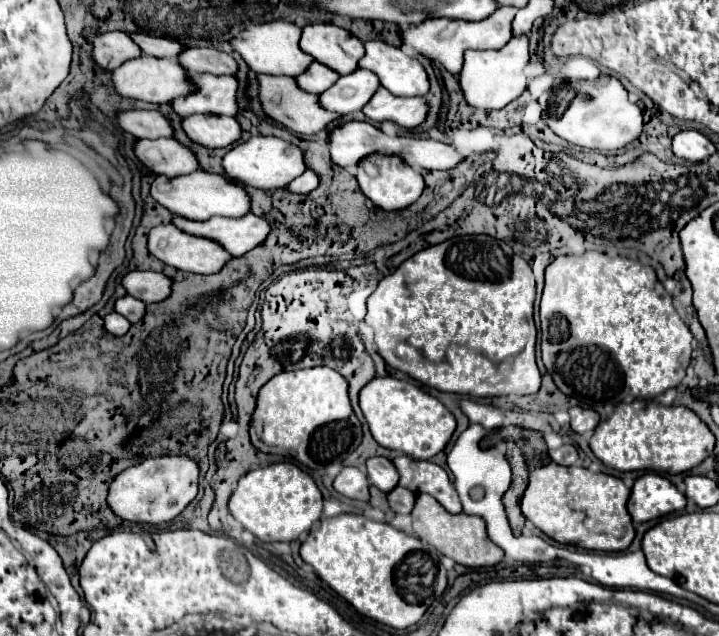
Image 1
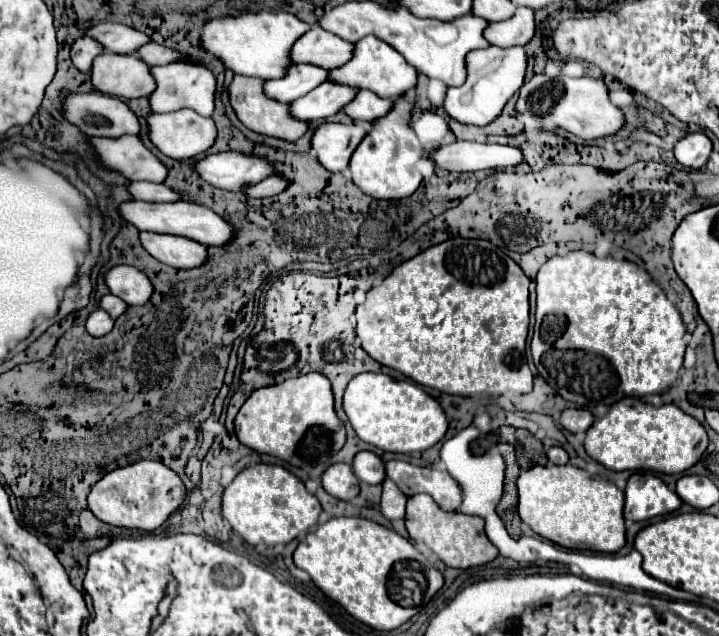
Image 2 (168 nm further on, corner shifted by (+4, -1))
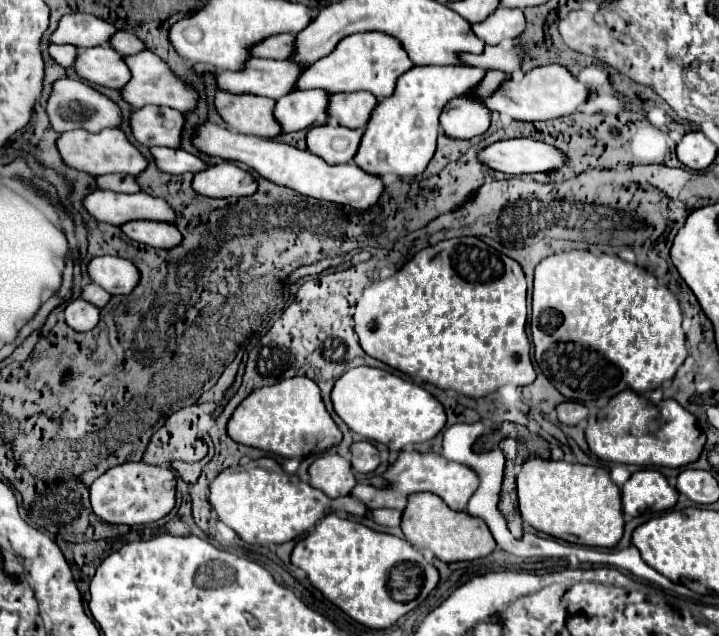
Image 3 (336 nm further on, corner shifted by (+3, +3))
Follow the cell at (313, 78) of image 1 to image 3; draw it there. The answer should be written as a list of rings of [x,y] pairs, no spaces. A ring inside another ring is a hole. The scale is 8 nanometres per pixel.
[[[251,58],[243,70],[219,70],[215,74],[217,90],[231,94],[255,94],[267,98],[281,98],[295,90],[295,82],[303,66],[289,60],[265,60]]]

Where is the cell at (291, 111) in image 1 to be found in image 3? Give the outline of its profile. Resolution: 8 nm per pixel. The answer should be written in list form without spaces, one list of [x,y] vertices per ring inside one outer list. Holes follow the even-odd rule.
[[[227,92],[215,94],[215,108],[229,128],[237,132],[259,130],[261,138],[275,138],[281,134],[281,128],[273,118],[273,106],[275,102],[263,96],[233,96]]]

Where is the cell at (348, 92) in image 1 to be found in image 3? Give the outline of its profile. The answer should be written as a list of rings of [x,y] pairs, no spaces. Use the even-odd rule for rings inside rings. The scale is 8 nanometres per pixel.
[[[297,90],[285,94],[275,104],[275,118],[283,126],[283,134],[305,130],[323,120],[327,110],[327,92],[325,90]]]

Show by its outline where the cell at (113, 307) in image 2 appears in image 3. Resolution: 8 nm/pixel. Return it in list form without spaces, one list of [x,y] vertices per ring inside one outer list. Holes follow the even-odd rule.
[[[87,284],[85,288],[83,288],[83,292],[81,292],[81,298],[83,300],[87,300],[87,302],[91,302],[91,304],[95,304],[97,308],[103,308],[105,304],[107,304],[107,300],[111,298],[111,294],[107,294],[101,286],[97,286],[97,284]]]

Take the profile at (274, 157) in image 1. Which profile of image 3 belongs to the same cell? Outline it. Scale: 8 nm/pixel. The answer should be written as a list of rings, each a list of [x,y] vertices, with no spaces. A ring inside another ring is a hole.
[[[151,148],[149,150],[157,168],[167,174],[185,174],[185,172],[199,172],[205,170],[207,164],[201,162],[197,156],[181,150],[181,148]]]

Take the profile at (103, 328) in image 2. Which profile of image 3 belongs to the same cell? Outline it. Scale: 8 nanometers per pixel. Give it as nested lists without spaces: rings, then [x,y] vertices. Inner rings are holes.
[[[81,298],[71,300],[63,312],[65,322],[77,330],[77,332],[87,332],[97,326],[99,322],[99,308],[91,306],[91,302],[85,302]]]

